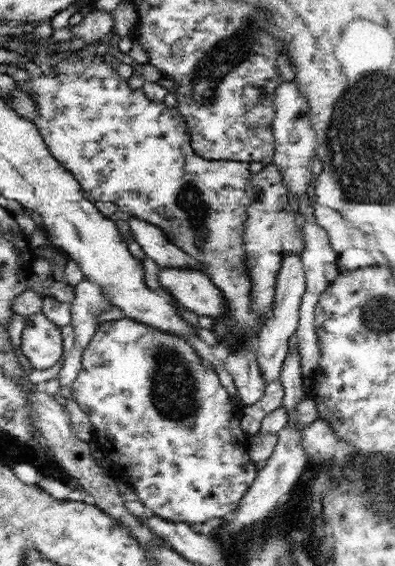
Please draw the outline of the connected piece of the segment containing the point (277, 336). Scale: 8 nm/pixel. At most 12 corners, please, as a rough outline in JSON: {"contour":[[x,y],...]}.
{"contour":[[286,257],[258,333],[264,384],[279,379],[297,335],[305,269]]}

